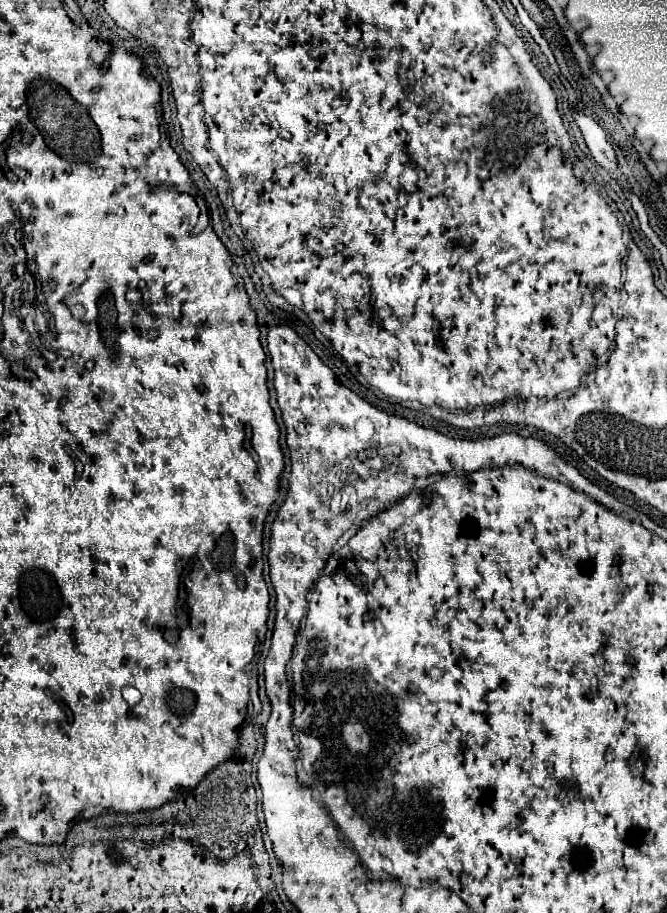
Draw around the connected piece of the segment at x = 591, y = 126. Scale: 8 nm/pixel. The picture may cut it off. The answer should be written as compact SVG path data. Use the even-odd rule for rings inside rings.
M581 112L575 113L575 121L584 141L586 141L586 147L590 151L590 155L594 157L594 161L602 169L611 173L615 172L618 169L618 161L616 161L616 155L614 155L614 151L612 151L602 127L594 119Z

